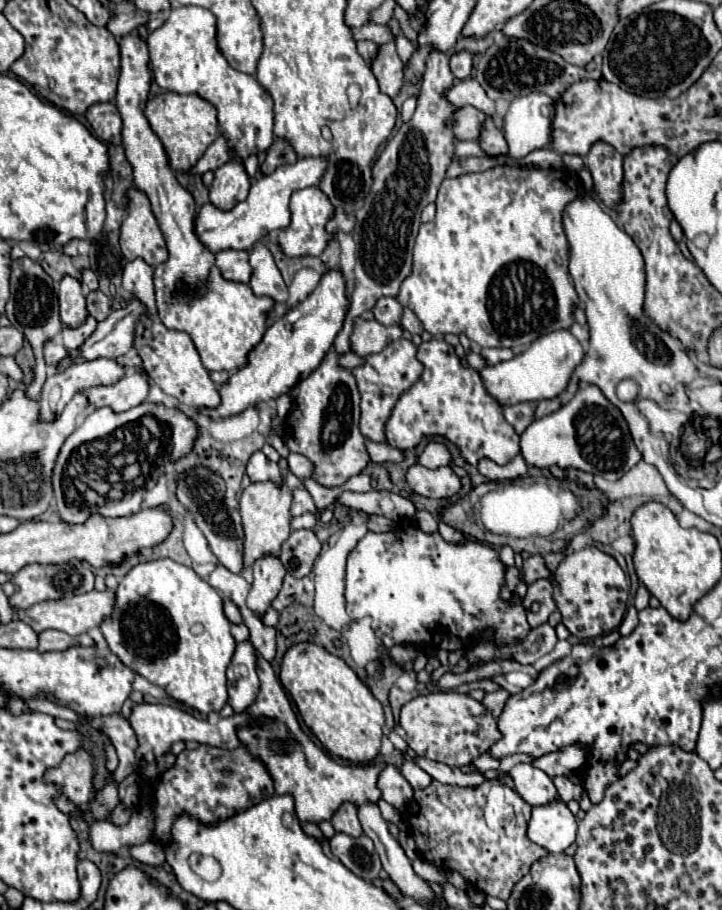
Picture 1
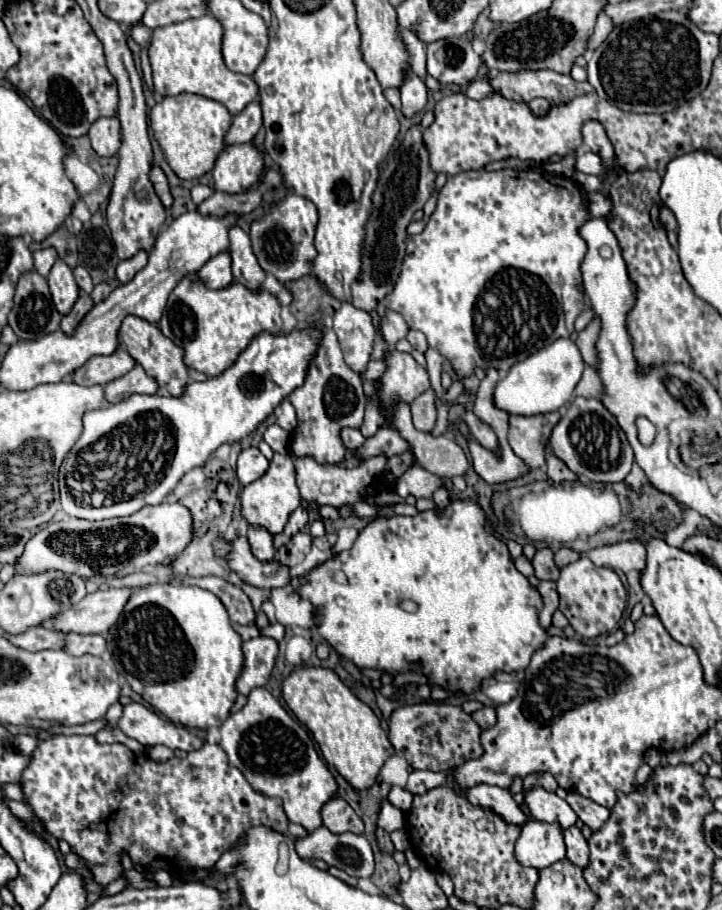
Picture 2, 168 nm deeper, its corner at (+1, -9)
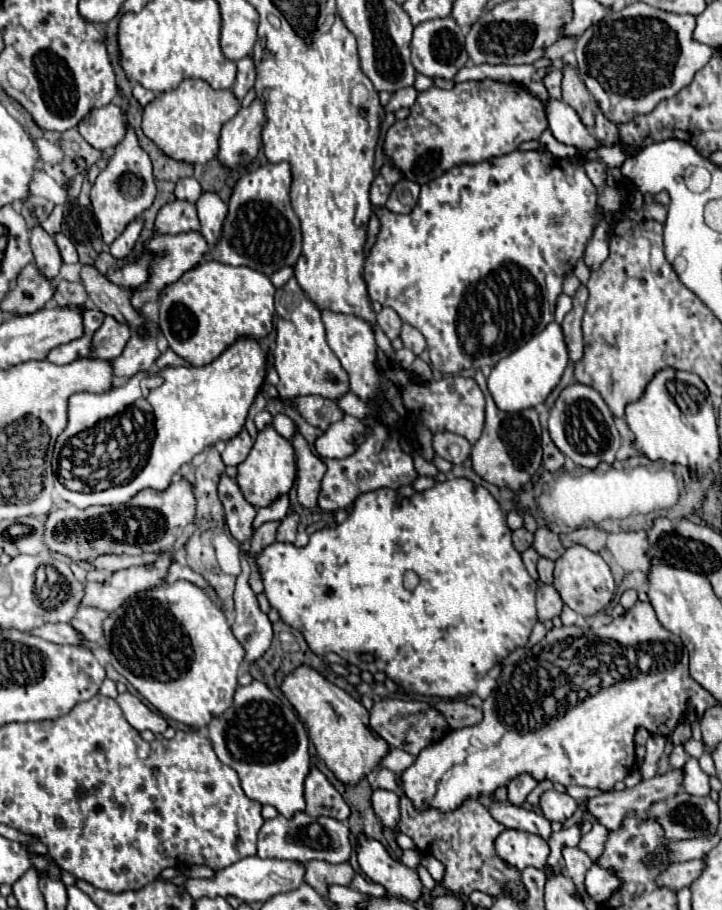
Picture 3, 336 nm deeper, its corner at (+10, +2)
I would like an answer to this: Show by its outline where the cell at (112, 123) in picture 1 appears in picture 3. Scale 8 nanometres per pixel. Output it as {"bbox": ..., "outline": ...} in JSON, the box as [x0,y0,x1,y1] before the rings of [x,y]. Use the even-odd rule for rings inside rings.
{"bbox":[79,104,127,150],"outline":[[[117,104],[91,110],[79,122],[79,134],[97,150],[111,150],[127,132],[127,120]]]}

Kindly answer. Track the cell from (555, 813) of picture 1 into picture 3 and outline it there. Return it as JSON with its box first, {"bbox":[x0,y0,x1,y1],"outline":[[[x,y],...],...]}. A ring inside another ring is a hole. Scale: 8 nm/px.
{"bbox":[495,830,549,870],"outline":[[[503,830],[495,840],[495,850],[509,866],[517,870],[523,870],[527,866],[543,868],[549,858],[547,840],[529,832]]]}

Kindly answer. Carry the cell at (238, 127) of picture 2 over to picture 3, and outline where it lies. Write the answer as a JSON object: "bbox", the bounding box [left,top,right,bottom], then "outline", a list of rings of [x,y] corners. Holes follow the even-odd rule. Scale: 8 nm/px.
{"bbox":[231,56,255,100],"outline":[[[247,56],[237,62],[237,80],[231,90],[239,100],[243,100],[245,94],[253,88],[253,84],[255,84],[255,66],[253,60]]]}

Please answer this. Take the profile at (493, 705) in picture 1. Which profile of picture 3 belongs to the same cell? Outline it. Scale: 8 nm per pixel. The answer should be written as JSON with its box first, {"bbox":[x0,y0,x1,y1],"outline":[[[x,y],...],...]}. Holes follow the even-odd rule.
{"bbox":[435,700,483,730],"outline":[[[441,700],[439,704],[435,704],[435,708],[441,714],[445,714],[451,730],[473,726],[473,724],[479,724],[483,720],[483,710],[469,706],[463,700]]]}

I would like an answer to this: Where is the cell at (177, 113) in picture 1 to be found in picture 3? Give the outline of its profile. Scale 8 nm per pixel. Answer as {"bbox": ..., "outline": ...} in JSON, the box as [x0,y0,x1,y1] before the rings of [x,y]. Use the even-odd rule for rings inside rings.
{"bbox":[141,78,241,164],"outline":[[[189,78],[171,92],[157,94],[155,100],[145,106],[141,128],[145,136],[153,140],[165,156],[177,162],[205,164],[217,154],[221,126],[231,120],[239,112],[239,108],[241,104],[231,90],[213,90],[207,82]]]}

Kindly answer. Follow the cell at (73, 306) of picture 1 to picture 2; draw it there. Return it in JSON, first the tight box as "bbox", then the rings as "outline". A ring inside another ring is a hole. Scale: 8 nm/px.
{"bbox":[46,257,78,315],"outline":[[[58,257],[46,279],[56,309],[60,311],[60,315],[66,315],[72,309],[72,303],[78,299],[78,287],[72,269]]]}

